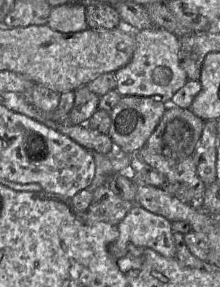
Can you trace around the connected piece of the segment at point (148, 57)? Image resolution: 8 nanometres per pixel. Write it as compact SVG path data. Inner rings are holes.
M154 27L136 32L135 41L136 47L130 62L114 72L117 80L115 89L121 96L152 97L169 103L173 95L189 80L179 60L180 39L165 29ZM158 66L167 67L172 72L167 85L158 85L153 81L152 72Z

